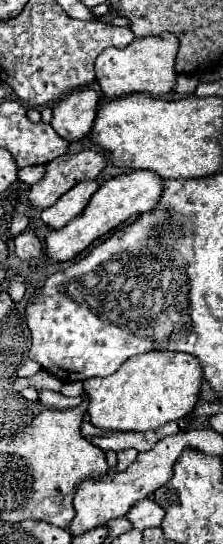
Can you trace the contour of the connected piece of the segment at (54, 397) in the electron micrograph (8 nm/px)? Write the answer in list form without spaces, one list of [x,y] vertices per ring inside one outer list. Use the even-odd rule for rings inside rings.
[[[41,390],[39,392],[39,402],[47,408],[65,408],[67,410],[67,408],[79,406],[83,400],[85,400],[85,394],[81,394],[77,398],[67,398],[67,396],[63,396],[59,392],[51,392],[51,390]]]

